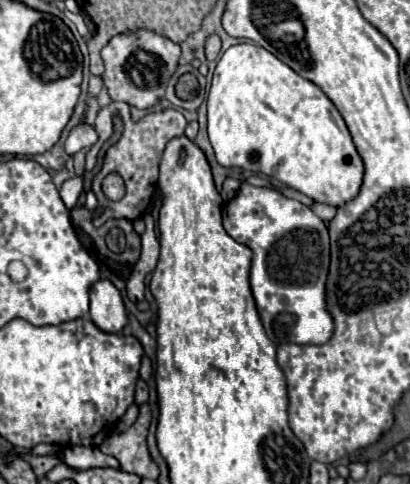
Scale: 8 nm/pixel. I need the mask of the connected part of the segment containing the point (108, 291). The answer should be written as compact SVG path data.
M98 279L90 287L90 317L106 333L120 333L127 324L122 295L110 279Z

